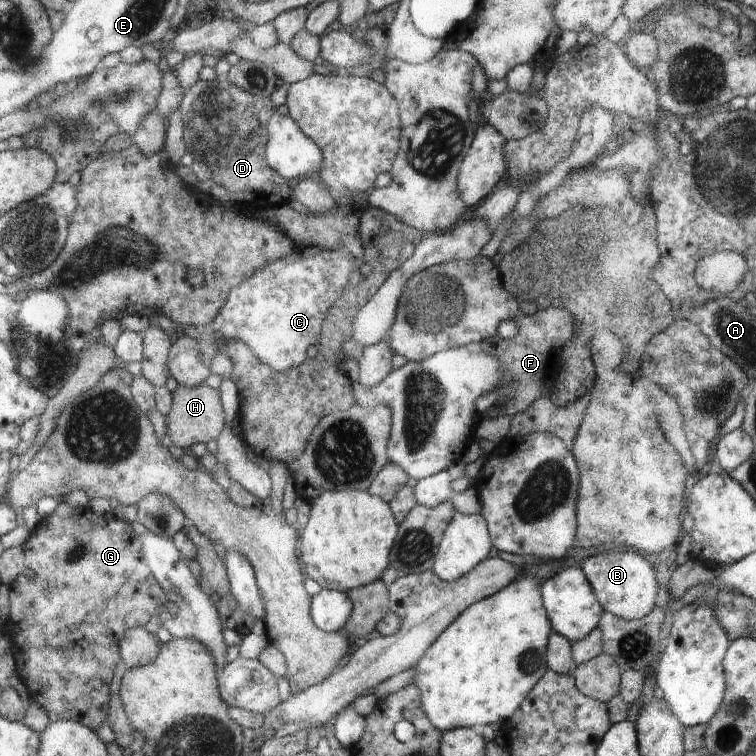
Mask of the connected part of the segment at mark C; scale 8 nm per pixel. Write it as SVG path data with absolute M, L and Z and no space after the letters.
M294 244L293 251L275 261L265 264L253 275L246 277L228 296L221 312L201 329L200 338L191 339L185 334L175 337L170 355L170 368L180 385L187 387L206 386L210 378L214 378L210 365L216 355L226 354L224 343L240 341L249 346L253 353L272 367L275 371L284 372L308 360L309 355L319 344L324 329L326 316L335 302L341 298L348 285L350 272L354 268L354 257L344 246L342 249L321 249L314 246L298 247Z

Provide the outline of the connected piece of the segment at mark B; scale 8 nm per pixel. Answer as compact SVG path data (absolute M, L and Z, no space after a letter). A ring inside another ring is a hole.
M636 550L606 551L588 556L583 561L581 569L585 571L604 612L626 620L641 619L653 612L657 605L658 584L654 580L652 566Z

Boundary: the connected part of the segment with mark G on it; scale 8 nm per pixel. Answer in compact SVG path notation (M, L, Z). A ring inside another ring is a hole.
M62 497L58 508L49 517L44 517L37 529L31 534L31 537L23 544L25 555L27 556L26 572L11 585L10 605L11 617L7 625L7 634L12 642L12 648L16 652L18 660L18 676L28 687L31 700L39 702L45 709L52 721L74 719L82 721L86 726L100 728L102 724L110 723L109 712L111 711L112 700L112 680L118 664L123 661L123 652L121 647L122 639L130 629L136 627L150 626L154 622L154 616L164 615L171 608L171 600L162 586L162 583L156 578L153 570L143 551L143 538L132 527L132 523L121 520L113 512L105 515L94 514L85 506L72 507L65 498Z

